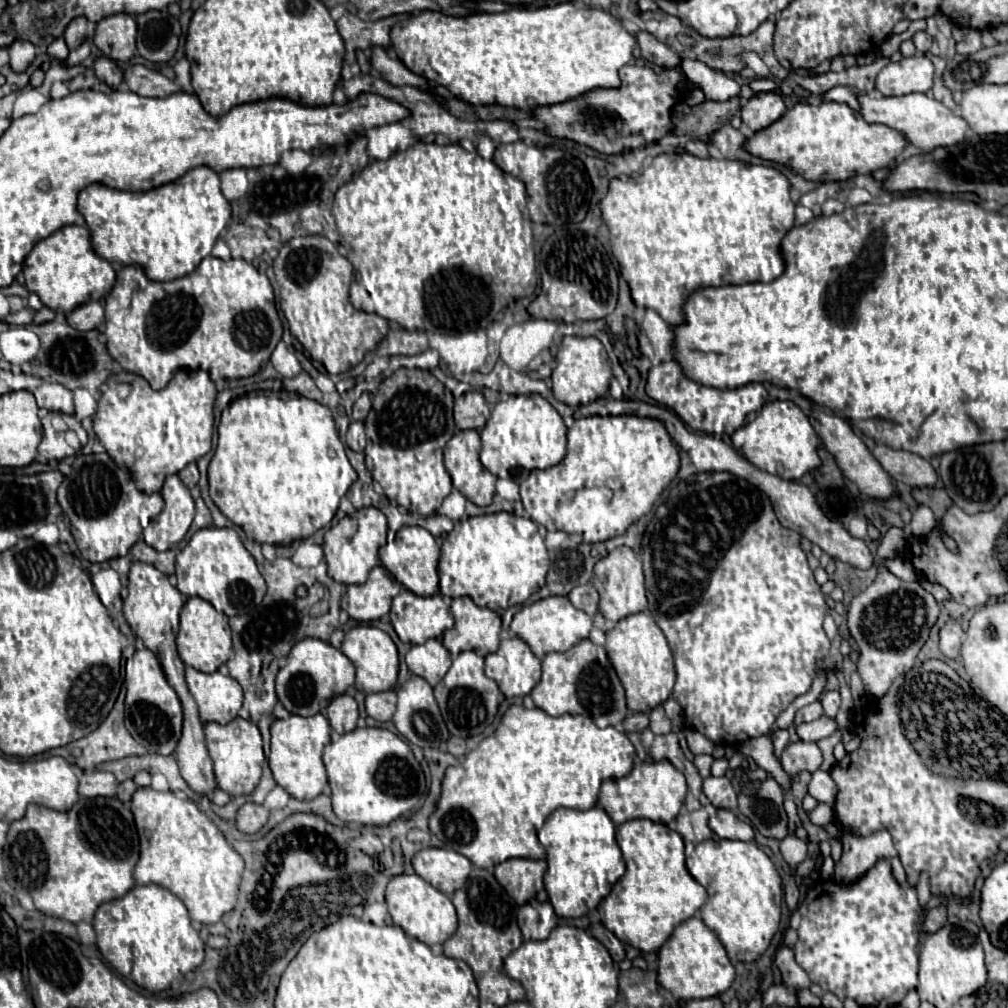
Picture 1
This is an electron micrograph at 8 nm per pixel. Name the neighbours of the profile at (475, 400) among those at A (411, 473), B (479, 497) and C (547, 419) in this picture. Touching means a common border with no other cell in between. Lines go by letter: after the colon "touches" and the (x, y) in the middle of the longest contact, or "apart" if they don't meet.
A: touches (453, 415)
B: touches (469, 428)
C: touches (487, 419)

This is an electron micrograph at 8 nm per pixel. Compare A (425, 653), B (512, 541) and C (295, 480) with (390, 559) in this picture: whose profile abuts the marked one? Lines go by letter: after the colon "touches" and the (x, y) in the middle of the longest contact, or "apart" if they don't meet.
A: apart
B: touches (437, 568)
C: apart

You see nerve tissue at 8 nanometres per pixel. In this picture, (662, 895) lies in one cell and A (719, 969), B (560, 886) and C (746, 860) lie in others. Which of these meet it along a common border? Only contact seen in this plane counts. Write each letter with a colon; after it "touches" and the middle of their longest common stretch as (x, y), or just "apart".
A: touches (674, 931)
B: touches (624, 870)
C: touches (698, 883)

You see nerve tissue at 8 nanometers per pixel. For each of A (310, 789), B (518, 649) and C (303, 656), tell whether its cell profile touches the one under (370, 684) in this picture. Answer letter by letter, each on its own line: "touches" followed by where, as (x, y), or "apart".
A: apart
B: apart
C: touches (352, 665)

